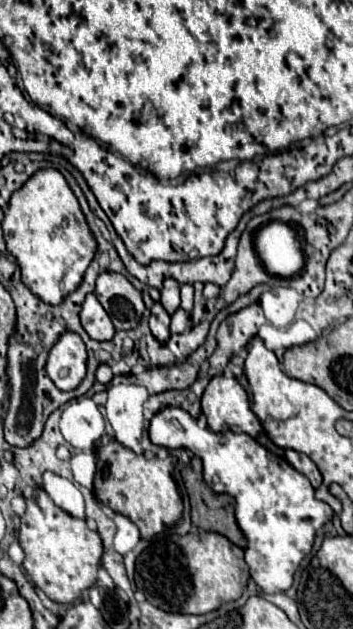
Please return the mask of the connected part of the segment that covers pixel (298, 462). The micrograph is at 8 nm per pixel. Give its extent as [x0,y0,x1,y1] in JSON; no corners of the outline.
[285,449,321,487]

